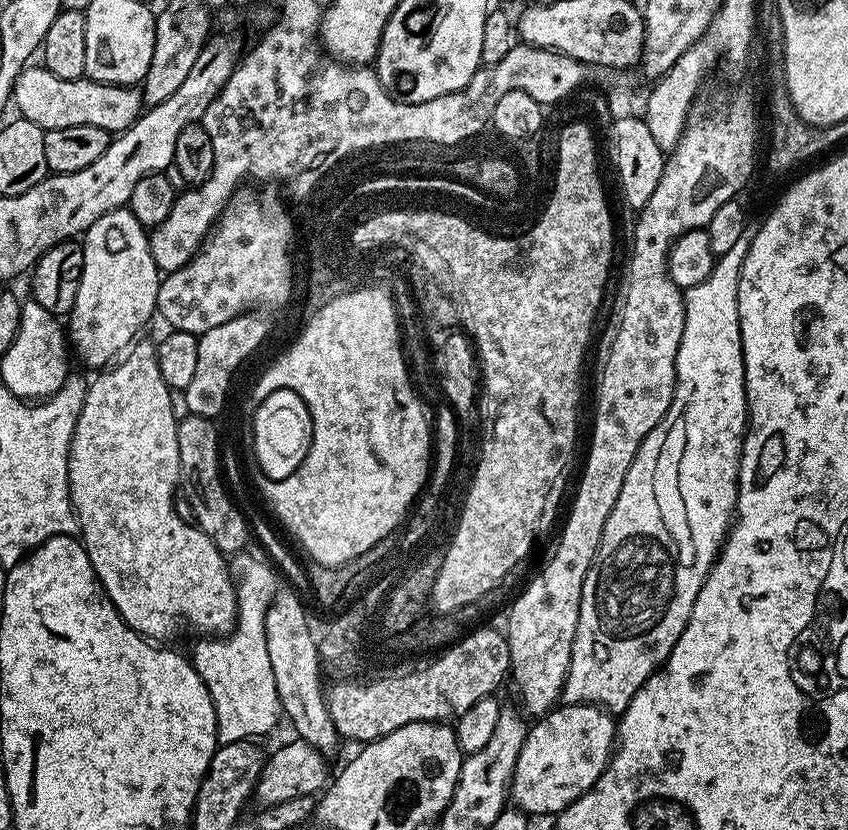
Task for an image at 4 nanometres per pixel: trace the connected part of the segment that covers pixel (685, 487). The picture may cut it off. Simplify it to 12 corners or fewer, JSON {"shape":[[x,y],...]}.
{"shape":[[748,232],[683,289],[676,389],[586,574],[562,693],[622,714],[736,511]]}

